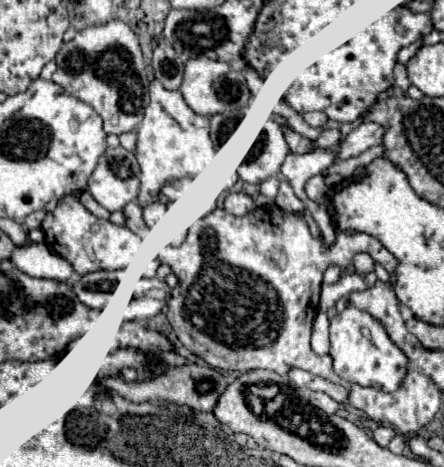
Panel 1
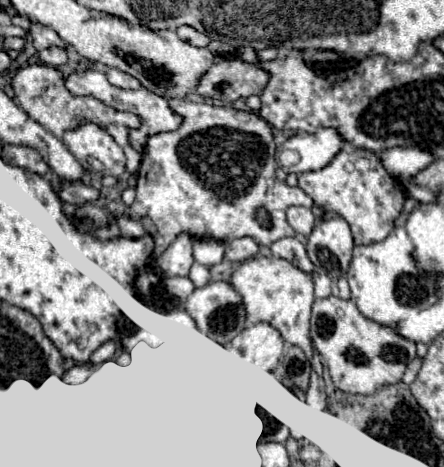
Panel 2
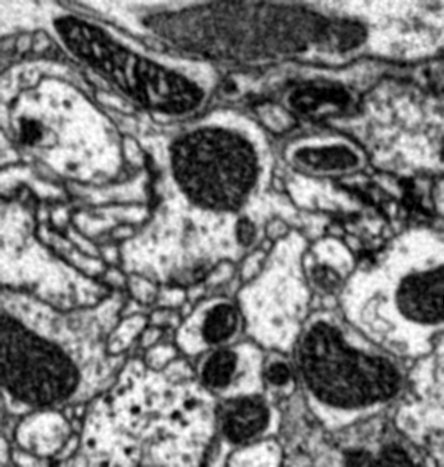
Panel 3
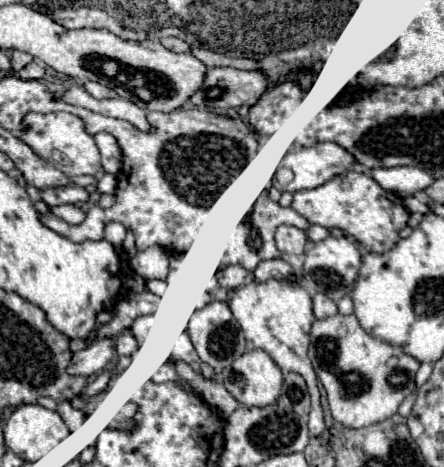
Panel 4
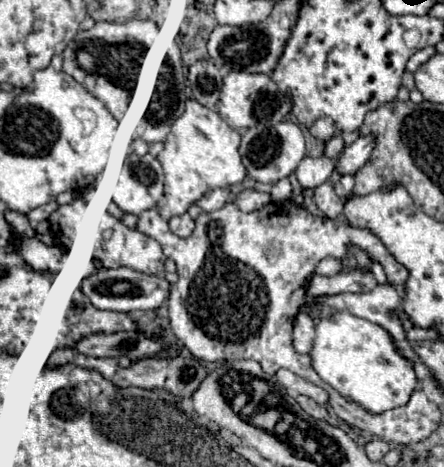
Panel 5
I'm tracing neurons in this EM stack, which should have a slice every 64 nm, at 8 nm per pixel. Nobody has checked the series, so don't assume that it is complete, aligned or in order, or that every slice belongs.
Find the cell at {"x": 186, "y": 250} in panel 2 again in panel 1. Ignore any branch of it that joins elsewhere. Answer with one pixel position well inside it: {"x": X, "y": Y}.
{"x": 287, "y": 199}

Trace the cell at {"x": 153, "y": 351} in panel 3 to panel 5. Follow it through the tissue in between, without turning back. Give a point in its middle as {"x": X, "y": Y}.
{"x": 323, "y": 128}

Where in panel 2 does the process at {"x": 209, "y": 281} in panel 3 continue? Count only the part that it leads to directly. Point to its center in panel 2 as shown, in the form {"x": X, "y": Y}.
{"x": 240, "y": 250}

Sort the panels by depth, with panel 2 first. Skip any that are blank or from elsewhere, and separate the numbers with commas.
2, 4, 1, 5, 3

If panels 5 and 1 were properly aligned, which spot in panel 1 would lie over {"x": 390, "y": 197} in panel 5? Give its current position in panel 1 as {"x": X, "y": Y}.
{"x": 390, "y": 191}

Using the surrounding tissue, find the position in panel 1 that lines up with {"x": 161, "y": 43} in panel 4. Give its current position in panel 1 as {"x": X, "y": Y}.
{"x": 252, "y": 444}

